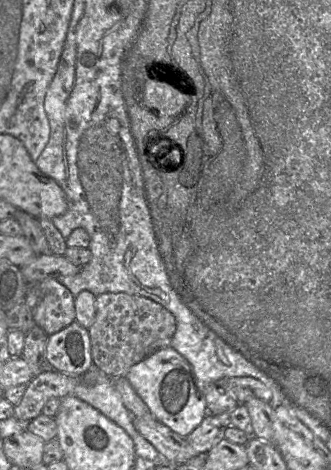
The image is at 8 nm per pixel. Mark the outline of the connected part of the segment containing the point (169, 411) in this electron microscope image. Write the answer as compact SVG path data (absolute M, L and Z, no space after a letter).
M171 346L158 350L131 367L126 378L147 405L151 414L181 437L186 438L208 414L205 396L198 387L193 368L188 360Z

